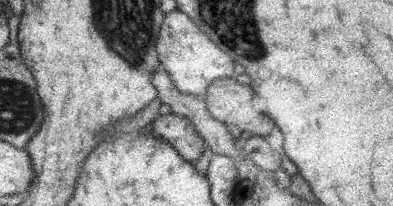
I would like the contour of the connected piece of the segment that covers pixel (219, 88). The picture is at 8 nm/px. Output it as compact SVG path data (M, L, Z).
M234 76L216 79L207 88L207 96L203 97L203 100L206 102L209 113L215 119L222 121L226 125L237 125L247 135L265 137L271 133L275 127L275 122L267 115L255 110L251 98L253 98L253 89L238 82Z

